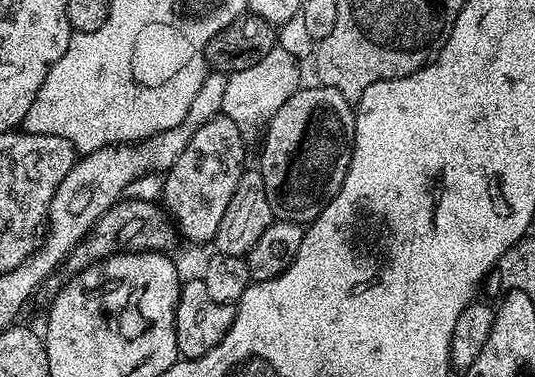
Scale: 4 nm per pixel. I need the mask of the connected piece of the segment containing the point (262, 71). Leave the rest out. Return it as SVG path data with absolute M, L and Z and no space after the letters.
M276 46L253 66L230 73L227 76L221 114L232 118L244 132L262 127L301 86L300 61L289 52Z

